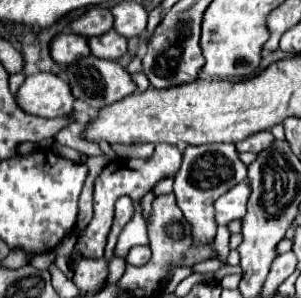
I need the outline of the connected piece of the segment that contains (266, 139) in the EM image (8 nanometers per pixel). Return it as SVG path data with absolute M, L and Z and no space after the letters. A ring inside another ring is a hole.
M259 131L257 135L251 135L251 137L247 137L247 139L239 141L239 143L235 143L235 147L237 147L239 153L241 153L241 151L253 151L253 153L259 153L259 151L267 149L267 147L271 145L271 141L273 141L271 131Z

